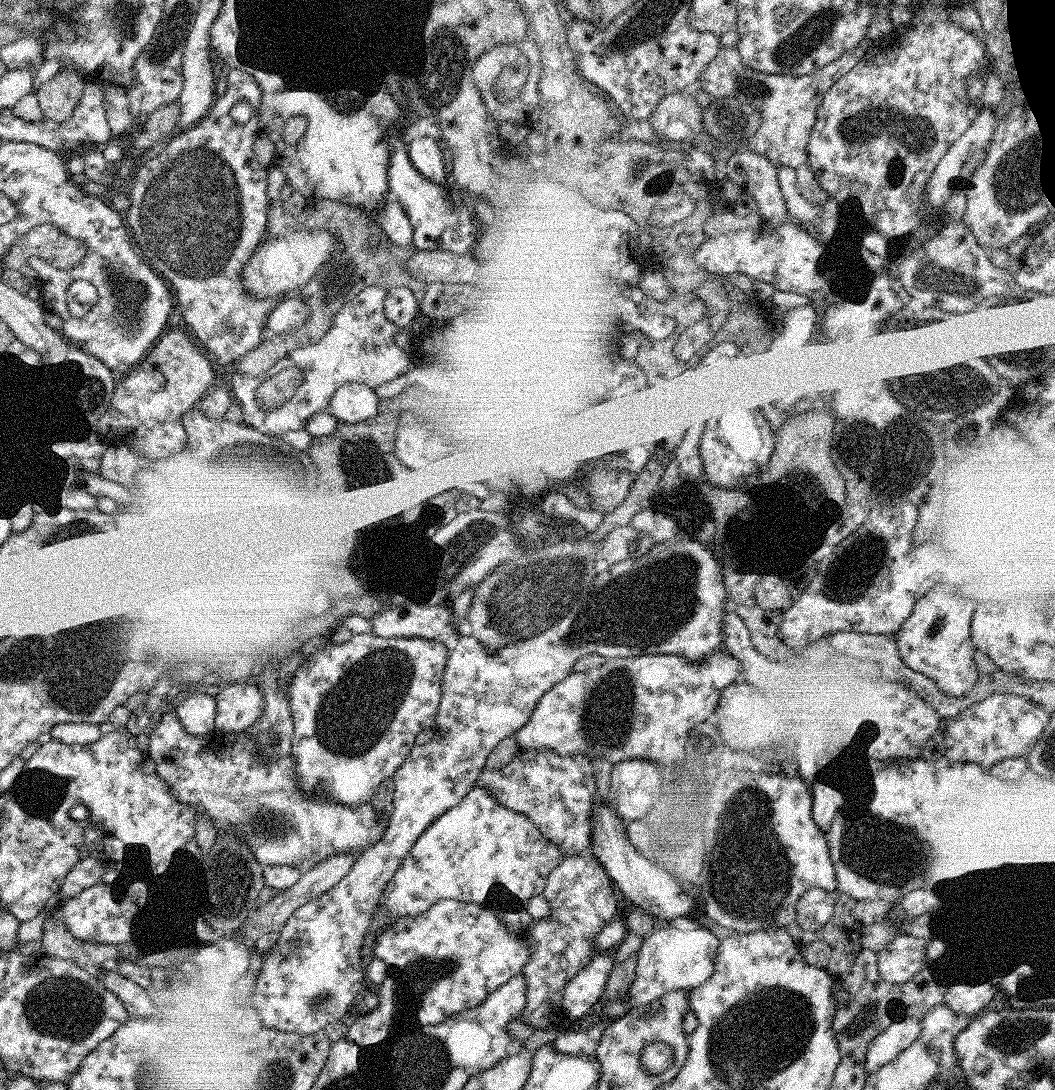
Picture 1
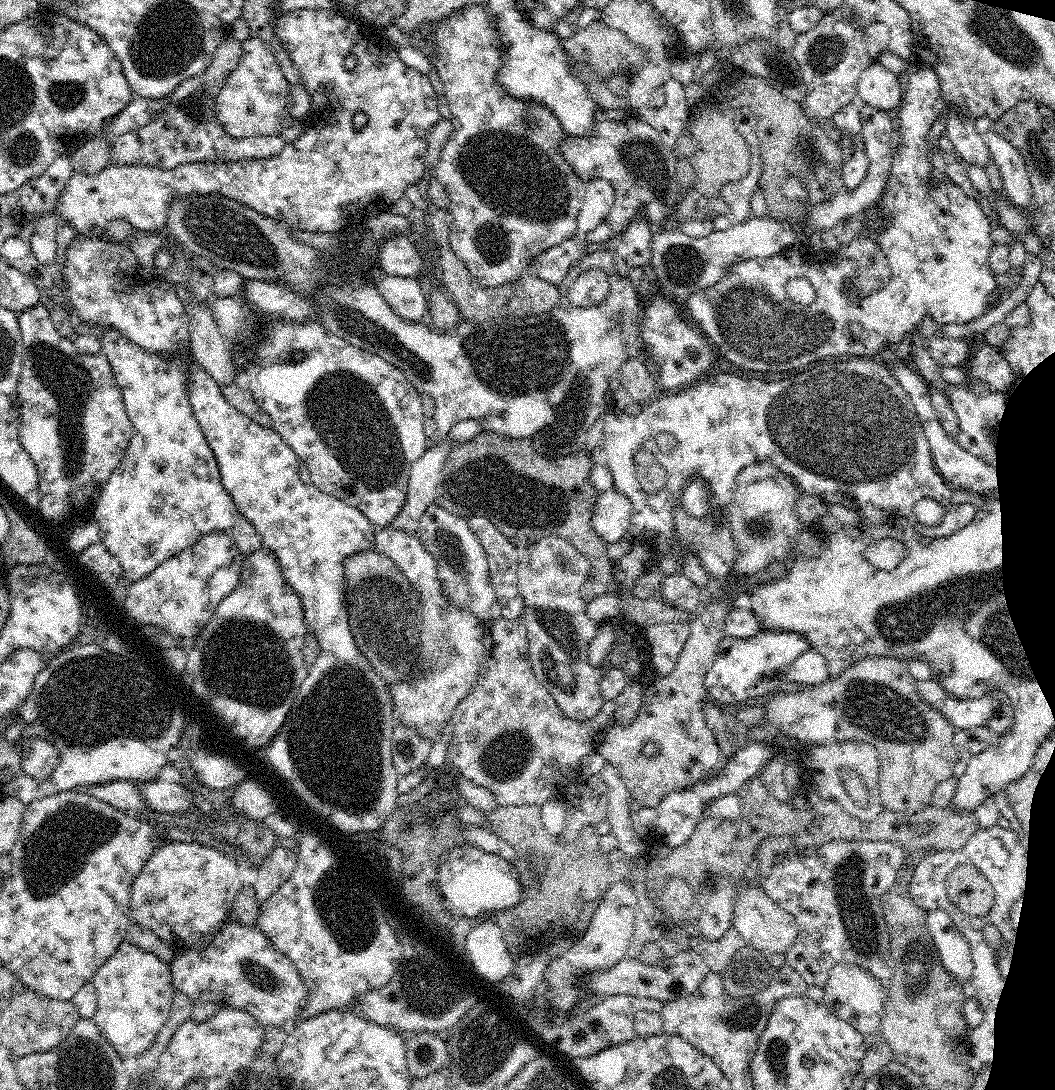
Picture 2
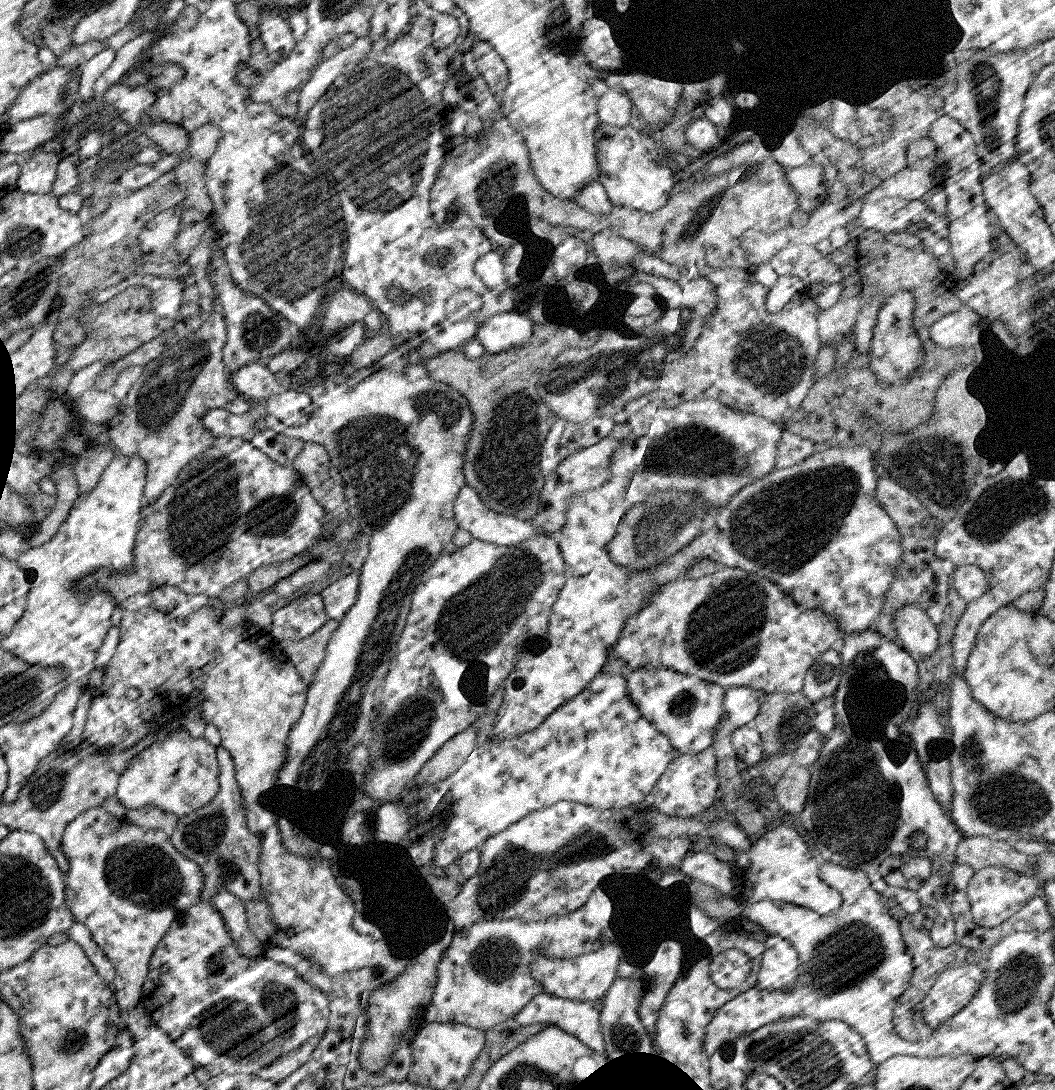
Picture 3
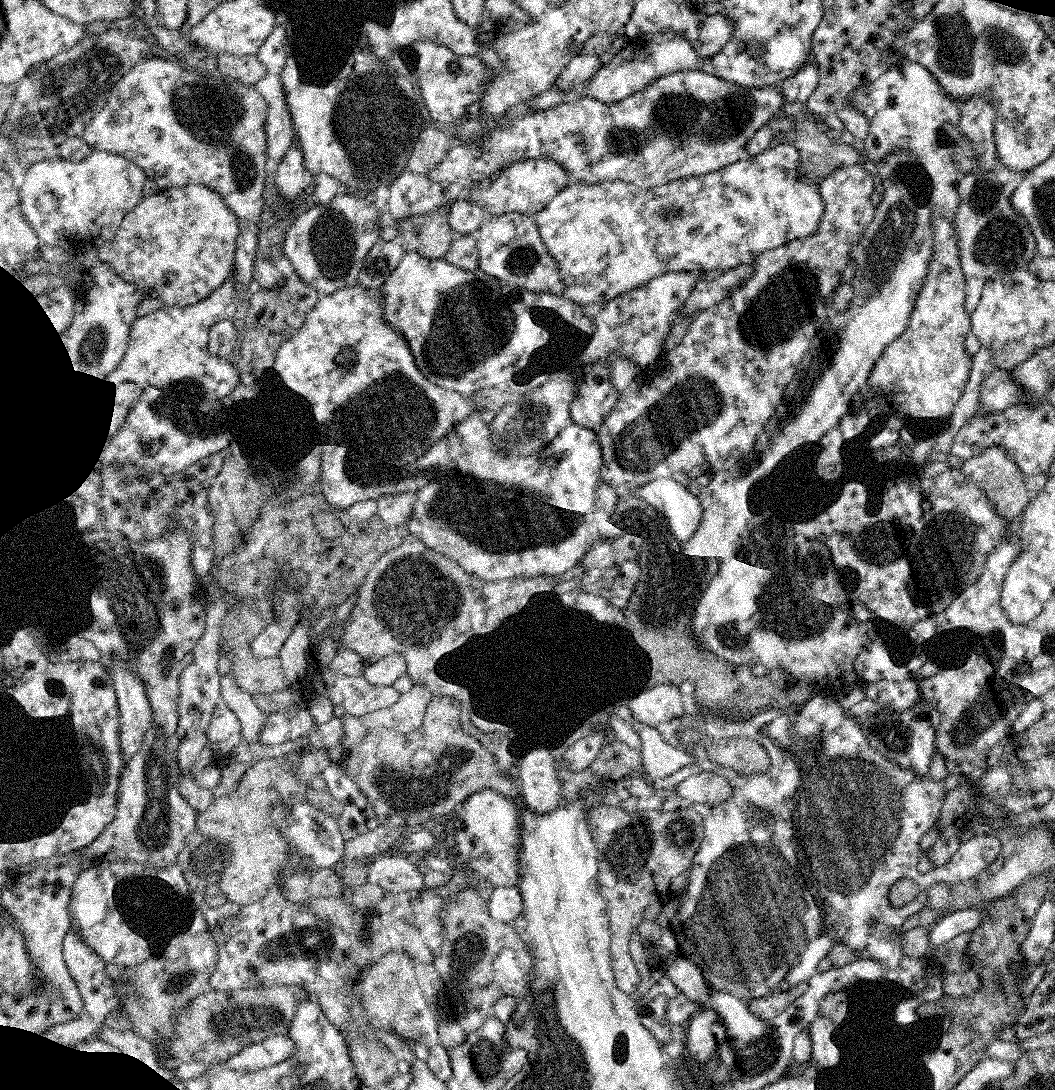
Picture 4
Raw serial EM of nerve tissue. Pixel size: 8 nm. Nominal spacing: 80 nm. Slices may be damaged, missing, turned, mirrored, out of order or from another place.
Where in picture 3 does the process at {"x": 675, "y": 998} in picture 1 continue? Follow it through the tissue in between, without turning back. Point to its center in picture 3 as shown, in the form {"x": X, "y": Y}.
{"x": 679, "y": 1031}

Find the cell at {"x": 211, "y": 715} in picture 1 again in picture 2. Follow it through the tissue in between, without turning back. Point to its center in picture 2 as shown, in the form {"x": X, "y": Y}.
{"x": 398, "y": 257}

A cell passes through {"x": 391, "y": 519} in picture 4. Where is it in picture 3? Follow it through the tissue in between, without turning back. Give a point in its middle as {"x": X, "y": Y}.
{"x": 792, "y": 449}

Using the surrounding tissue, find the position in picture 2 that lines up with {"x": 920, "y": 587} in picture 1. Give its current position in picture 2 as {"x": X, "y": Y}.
{"x": 299, "y": 963}

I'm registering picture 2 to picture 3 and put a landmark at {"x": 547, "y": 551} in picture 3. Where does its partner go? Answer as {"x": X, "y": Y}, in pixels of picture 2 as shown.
{"x": 397, "y": 505}

